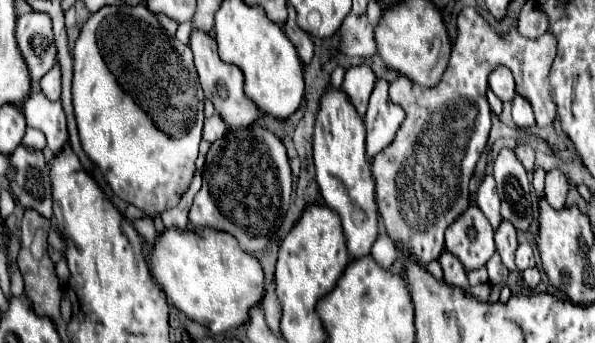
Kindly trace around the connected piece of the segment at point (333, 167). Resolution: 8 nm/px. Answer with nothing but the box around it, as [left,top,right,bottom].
[313,87,379,259]

